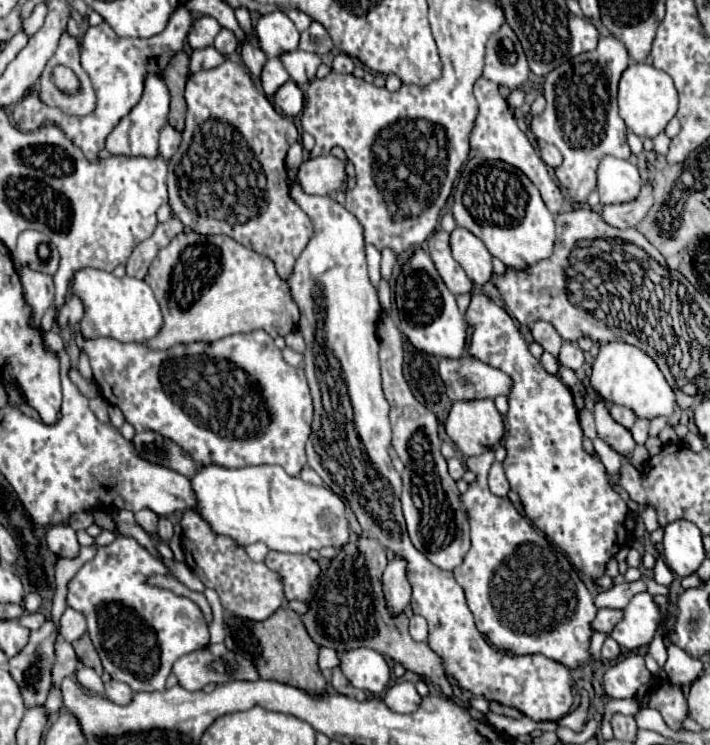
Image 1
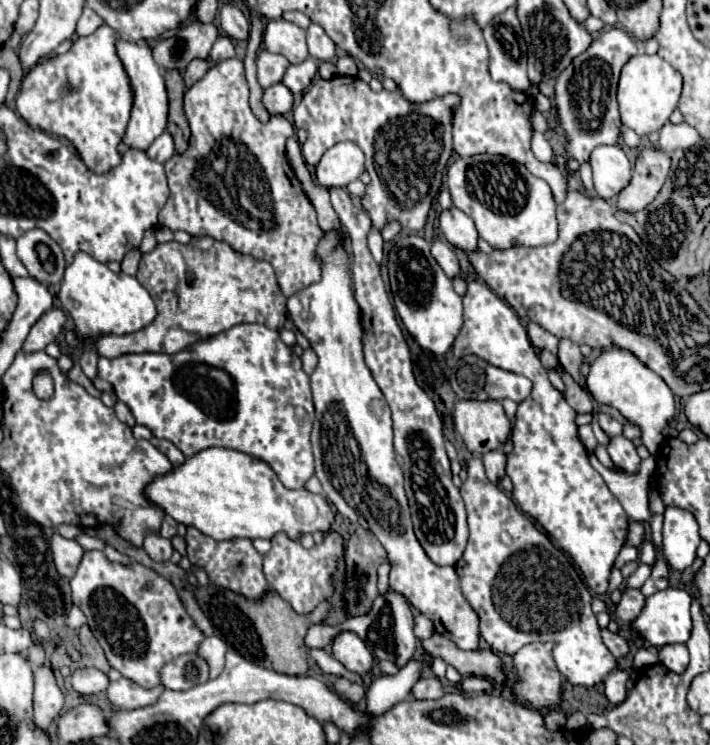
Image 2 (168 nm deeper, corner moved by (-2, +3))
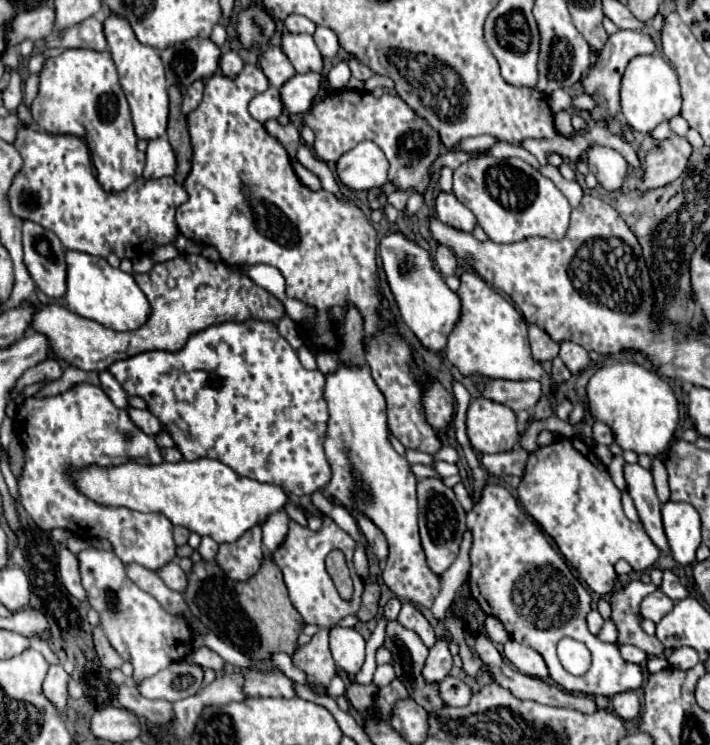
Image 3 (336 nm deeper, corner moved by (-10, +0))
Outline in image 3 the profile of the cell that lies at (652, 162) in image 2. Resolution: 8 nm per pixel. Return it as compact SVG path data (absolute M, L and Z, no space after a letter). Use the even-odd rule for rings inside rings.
M674 135L666 141L660 141L646 155L644 181L640 183L638 189L646 191L672 183L676 177L684 173L690 155L692 155L692 145L688 143L686 137Z

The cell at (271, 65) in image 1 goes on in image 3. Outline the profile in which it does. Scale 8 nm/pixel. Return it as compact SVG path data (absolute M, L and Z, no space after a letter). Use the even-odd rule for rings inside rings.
M276 45L268 47L268 49L262 53L262 57L260 57L260 67L262 67L264 75L268 77L270 85L276 87L276 89L280 89L292 75L296 75L290 59L284 55L282 47L276 47Z

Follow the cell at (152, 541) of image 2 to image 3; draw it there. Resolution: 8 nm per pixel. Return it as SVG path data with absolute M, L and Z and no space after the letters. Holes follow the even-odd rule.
M176 561L168 563L166 567L162 567L158 571L160 579L166 583L166 587L170 587L172 591L178 591L178 593L184 593L186 591L186 585L188 585L188 579L186 579L186 573L178 567Z

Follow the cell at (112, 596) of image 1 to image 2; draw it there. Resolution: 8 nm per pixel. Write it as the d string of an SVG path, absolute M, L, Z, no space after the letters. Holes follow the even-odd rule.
M90 550L84 554L76 576L72 576L70 588L72 602L86 614L88 626L110 666L142 688L156 688L160 668L182 654L196 652L206 638L186 612L174 584L140 562L112 564L104 552ZM146 584L150 584L148 590Z

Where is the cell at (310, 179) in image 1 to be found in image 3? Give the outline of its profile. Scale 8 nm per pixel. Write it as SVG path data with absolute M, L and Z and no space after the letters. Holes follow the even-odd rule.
M362 141L338 159L336 171L350 189L380 189L388 181L388 159L376 143Z

